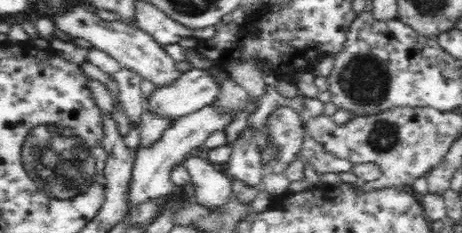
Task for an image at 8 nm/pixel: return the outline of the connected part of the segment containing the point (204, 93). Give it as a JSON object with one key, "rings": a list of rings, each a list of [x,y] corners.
{"rings":[[[192,67],[167,85],[156,86],[145,99],[150,115],[166,121],[176,121],[182,116],[209,106],[218,94],[219,84],[210,72]]]}

